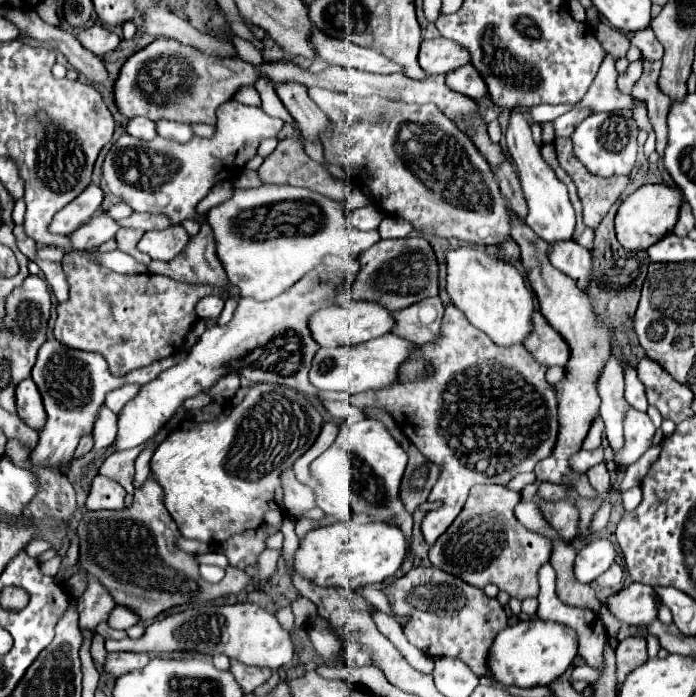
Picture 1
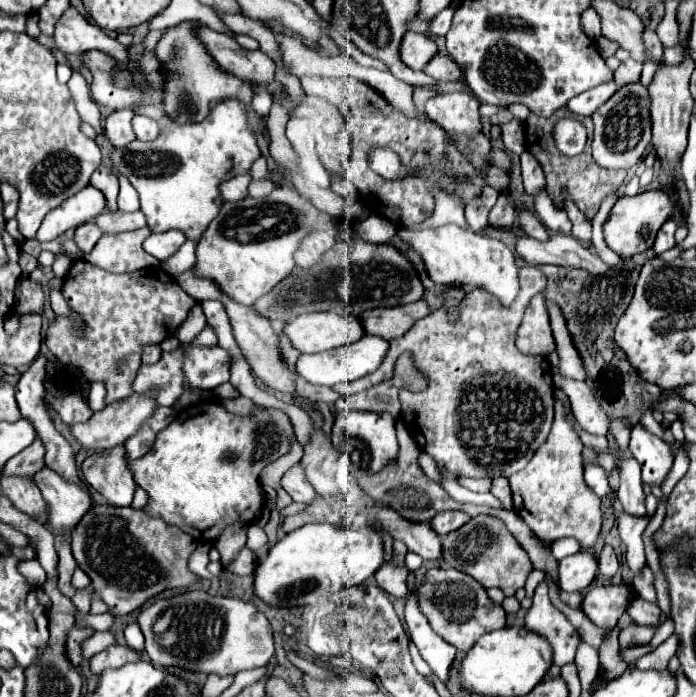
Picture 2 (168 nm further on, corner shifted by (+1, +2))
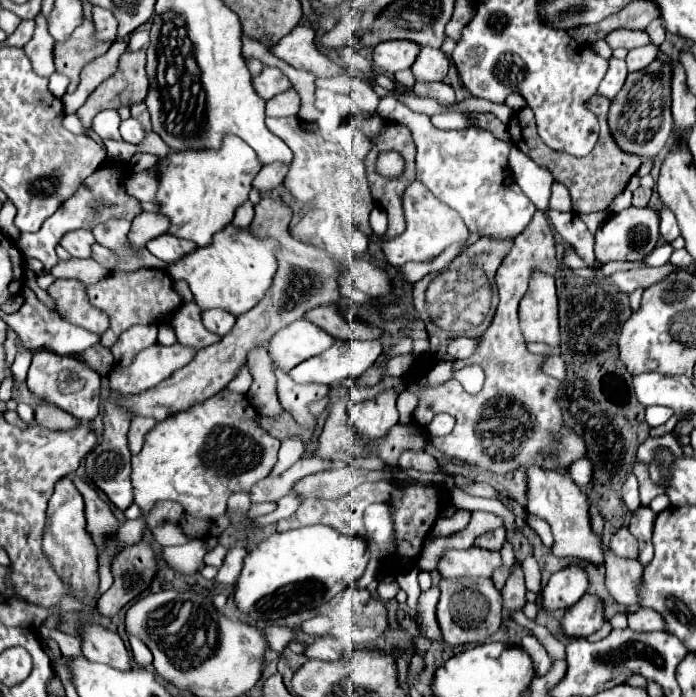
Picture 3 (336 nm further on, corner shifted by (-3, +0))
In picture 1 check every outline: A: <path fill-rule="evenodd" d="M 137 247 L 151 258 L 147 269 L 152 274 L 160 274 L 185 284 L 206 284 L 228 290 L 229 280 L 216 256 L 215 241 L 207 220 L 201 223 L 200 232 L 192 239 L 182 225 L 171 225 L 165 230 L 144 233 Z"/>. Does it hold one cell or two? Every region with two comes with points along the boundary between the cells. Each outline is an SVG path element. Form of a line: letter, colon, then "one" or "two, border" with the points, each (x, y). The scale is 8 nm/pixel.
A: two, border (190, 238), (175, 257), (167, 261), (151, 260)

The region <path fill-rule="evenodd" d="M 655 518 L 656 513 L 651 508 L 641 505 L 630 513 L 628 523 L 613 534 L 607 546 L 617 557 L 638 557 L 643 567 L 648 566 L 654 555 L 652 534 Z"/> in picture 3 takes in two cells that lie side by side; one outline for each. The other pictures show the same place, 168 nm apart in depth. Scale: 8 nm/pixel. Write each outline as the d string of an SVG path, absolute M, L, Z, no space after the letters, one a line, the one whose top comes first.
M641 505L638 510L630 513L629 529L638 541L638 558L643 567L648 566L654 555L652 534L656 513L648 506Z
M623 525L619 528L613 537L608 541L607 546L617 555L623 558L637 558L638 557L638 541L629 529L629 525Z

